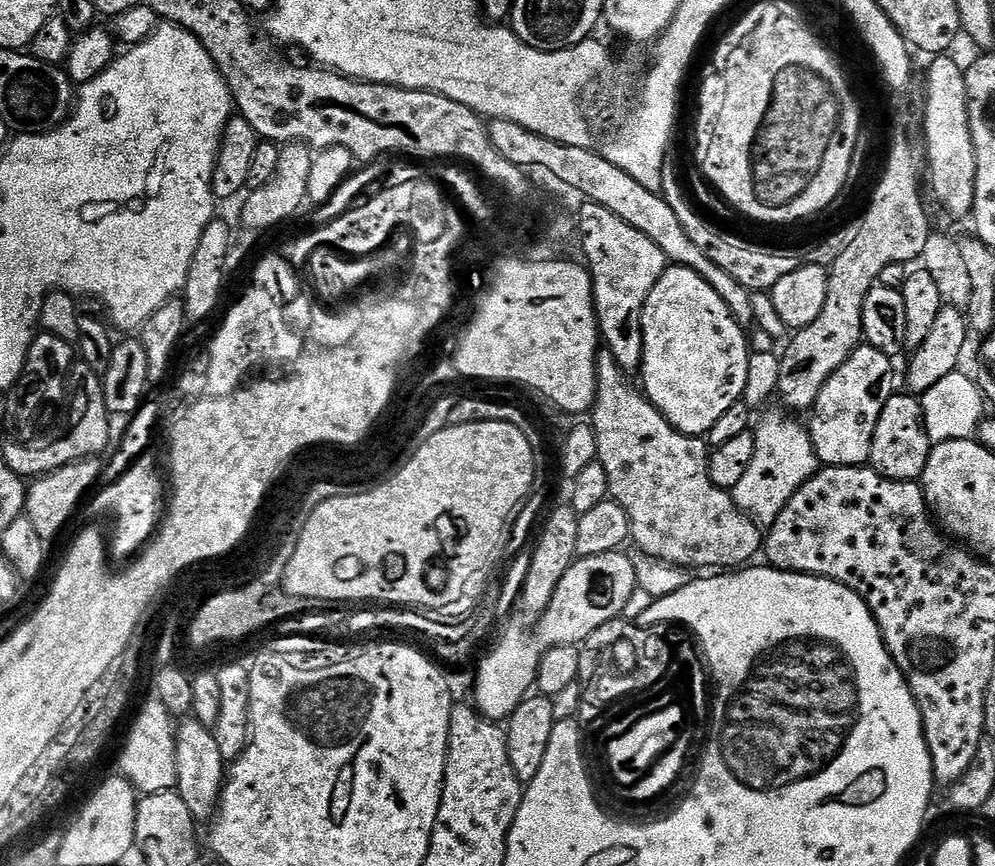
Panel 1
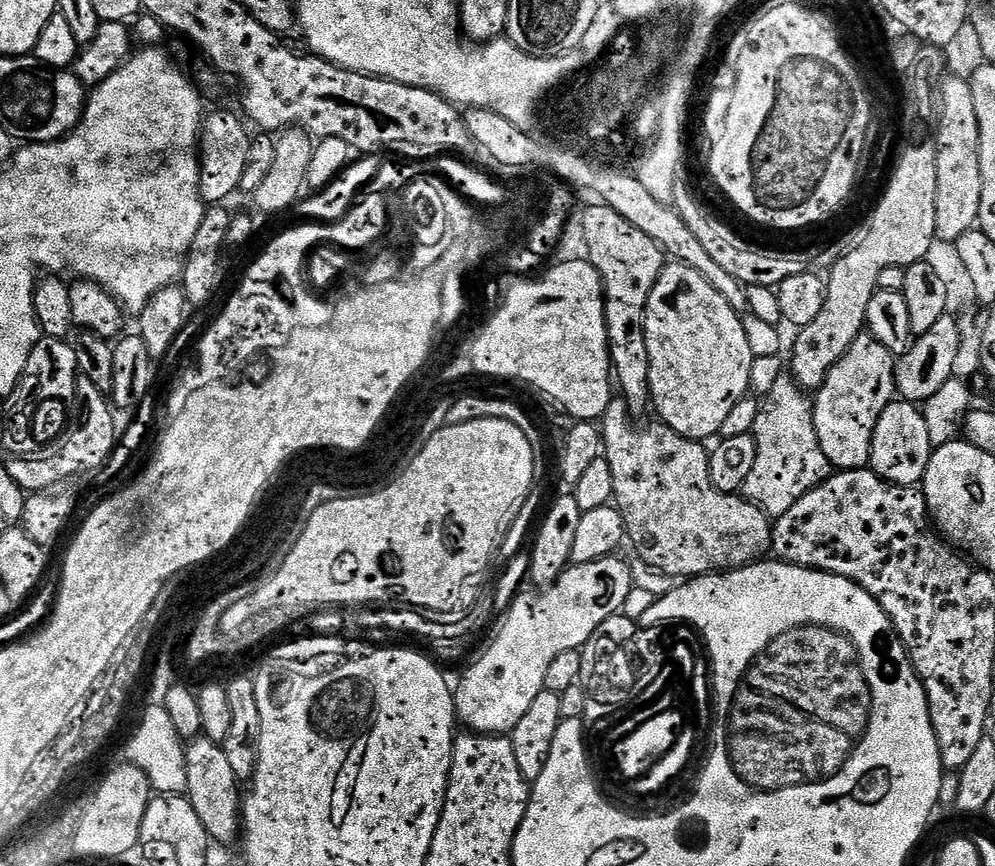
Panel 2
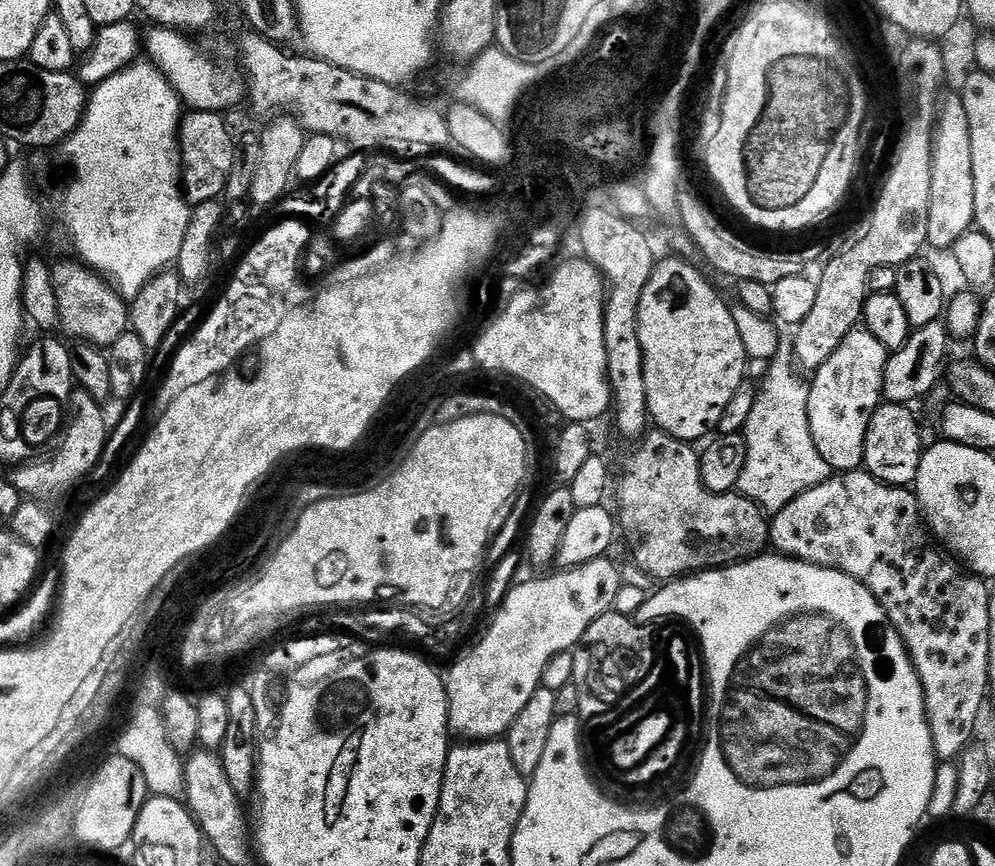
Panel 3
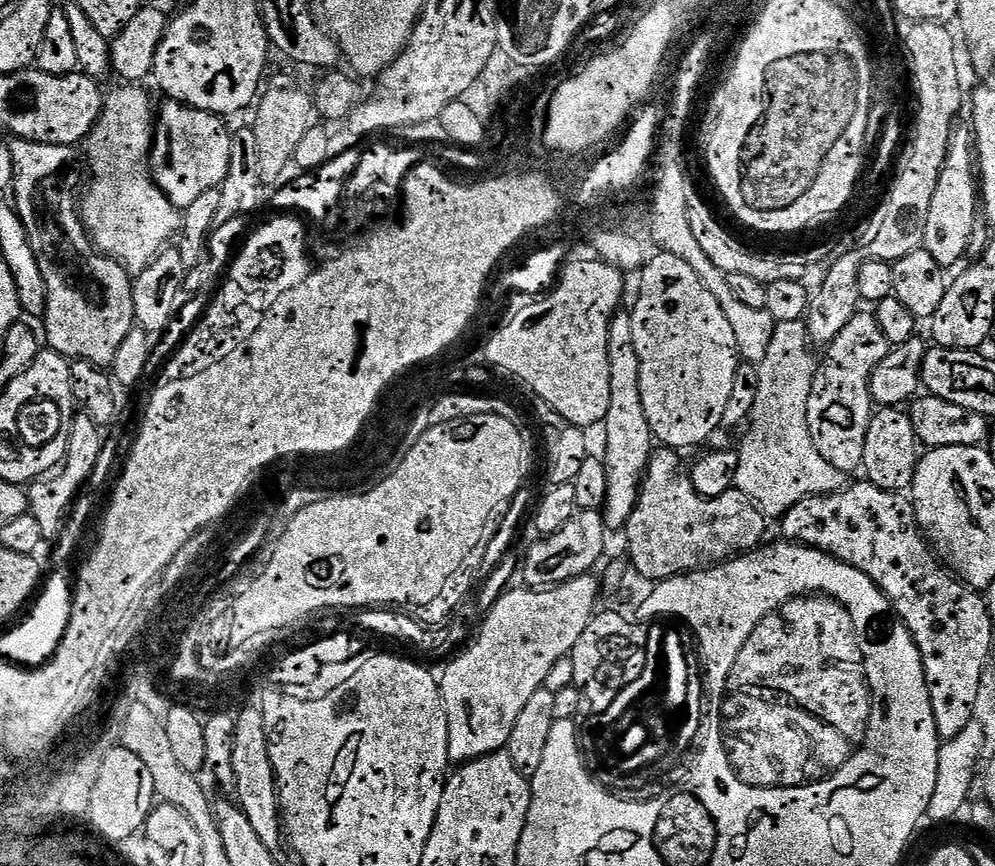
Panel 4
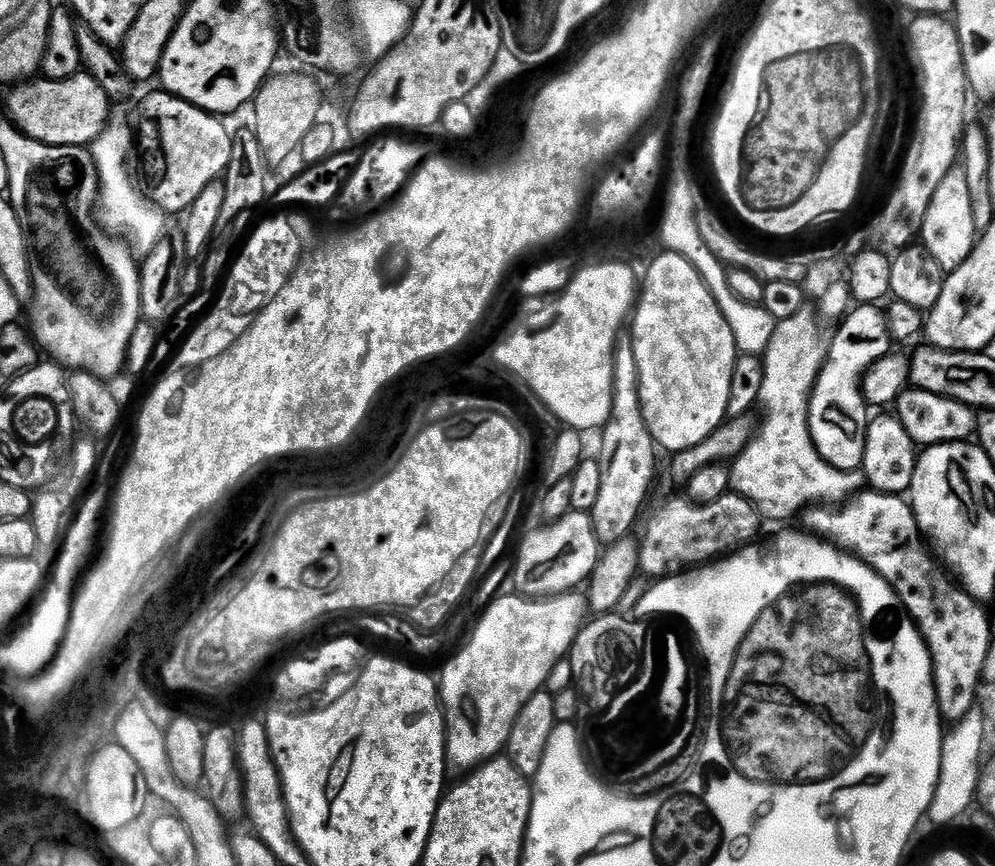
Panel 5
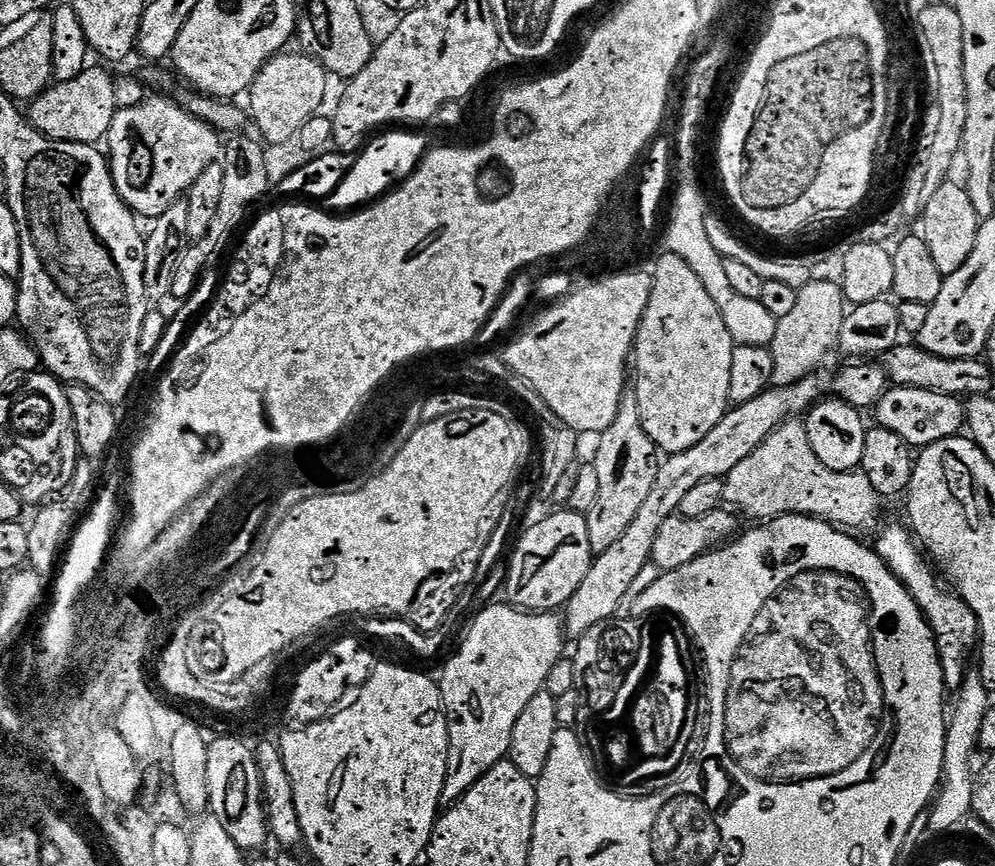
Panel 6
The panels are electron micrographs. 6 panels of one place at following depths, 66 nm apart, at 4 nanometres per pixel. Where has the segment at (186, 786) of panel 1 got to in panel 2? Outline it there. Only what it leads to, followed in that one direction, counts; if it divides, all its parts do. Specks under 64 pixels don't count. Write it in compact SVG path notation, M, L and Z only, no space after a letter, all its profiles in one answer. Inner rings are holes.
M201 734L185 747L186 758L186 795L188 801L194 806L194 814L208 831L209 837L220 844L228 844L237 839L242 828L242 796L236 790L237 774L230 768L229 759L226 758L223 747L217 741L209 740Z

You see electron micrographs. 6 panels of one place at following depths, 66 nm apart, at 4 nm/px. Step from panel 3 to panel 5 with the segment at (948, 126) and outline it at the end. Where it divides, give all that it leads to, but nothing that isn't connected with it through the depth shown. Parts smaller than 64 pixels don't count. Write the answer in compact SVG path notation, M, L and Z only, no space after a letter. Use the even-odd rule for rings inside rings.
M963 167L951 168L946 178L942 178L938 190L934 190L934 198L930 198L930 206L926 210L926 218L918 236L922 247L931 254L934 262L938 262L938 266L942 266L946 274L953 272L958 266L962 266L962 262L966 262L966 258L970 258L978 239L978 221L974 218L970 182Z

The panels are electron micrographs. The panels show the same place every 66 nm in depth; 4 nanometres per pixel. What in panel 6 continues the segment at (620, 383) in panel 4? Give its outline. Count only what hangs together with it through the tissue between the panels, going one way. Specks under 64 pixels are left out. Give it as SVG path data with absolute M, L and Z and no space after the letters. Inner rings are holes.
M625 395L620 402L620 409L614 422L601 432L602 444L595 460L598 470L598 499L586 514L586 530L590 538L593 553L599 554L610 550L638 514L642 502L650 495L650 486L654 486L658 467L658 449L642 430L642 418L638 414L638 402L635 395Z

